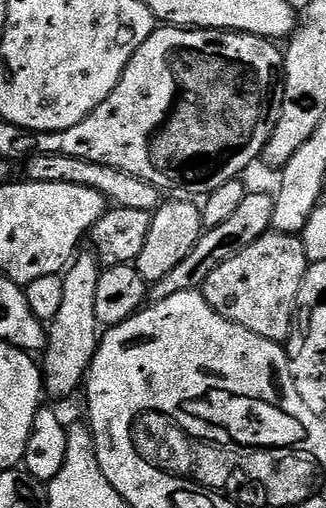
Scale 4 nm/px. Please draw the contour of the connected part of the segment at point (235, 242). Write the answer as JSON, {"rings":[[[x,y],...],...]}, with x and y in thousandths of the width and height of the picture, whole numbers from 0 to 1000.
{"rings":[[[758,378],[745,398],[724,407],[724,417],[702,433],[687,433],[687,441],[663,441],[663,449],[632,453],[601,480],[601,488],[589,488],[589,496],[577,496],[571,510],[552,512],[552,520],[540,520],[540,528],[528,528],[528,535],[515,535],[515,543],[503,543],[488,555],[475,555],[457,565],[457,593],[463,596],[488,594],[540,575],[617,573],[638,543],[650,543],[650,535],[663,535],[663,528],[675,528],[675,520],[687,520],[687,512],[724,504],[724,496],[748,496],[748,488],[761,488],[761,480],[798,472],[798,465],[831,459],[828,435],[837,415],[840,394],[825,380],[816,384]]]}

